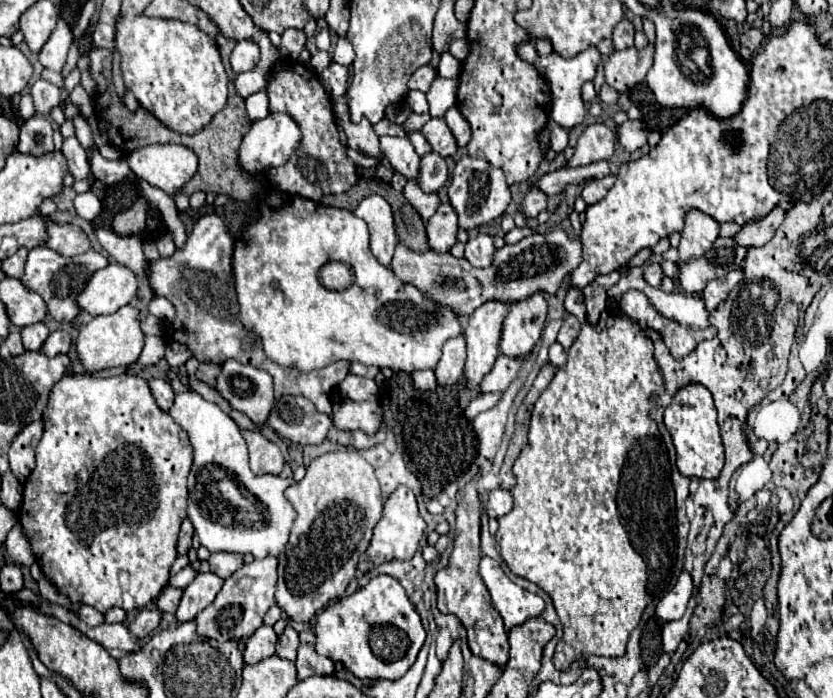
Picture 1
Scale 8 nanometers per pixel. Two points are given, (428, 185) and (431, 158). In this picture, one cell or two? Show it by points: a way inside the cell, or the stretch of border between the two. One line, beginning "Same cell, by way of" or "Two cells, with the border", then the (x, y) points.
Same cell, by way of (426, 177)

